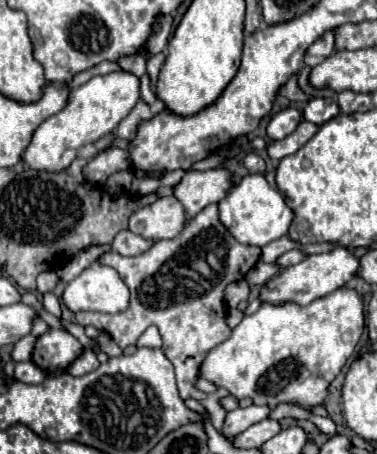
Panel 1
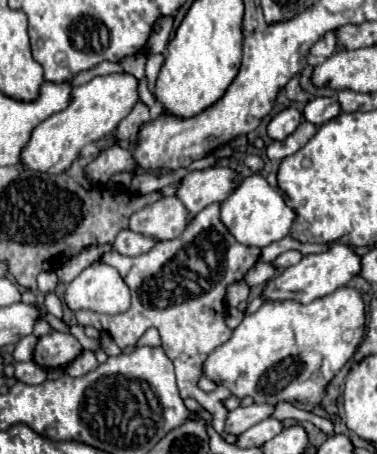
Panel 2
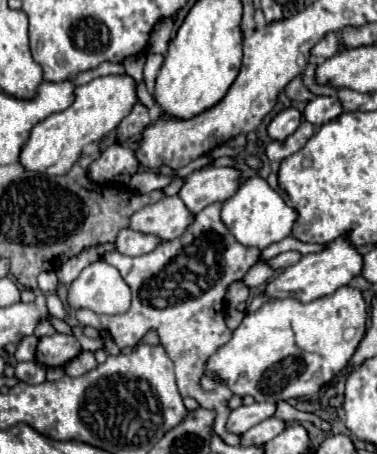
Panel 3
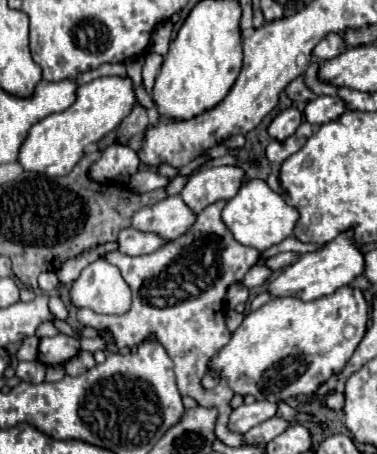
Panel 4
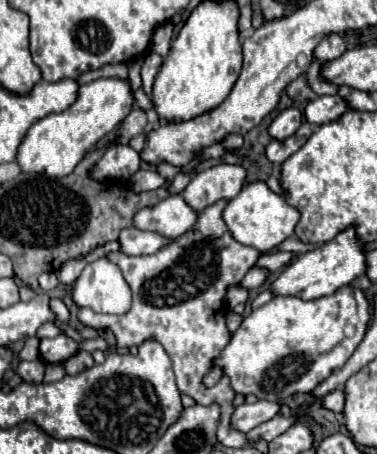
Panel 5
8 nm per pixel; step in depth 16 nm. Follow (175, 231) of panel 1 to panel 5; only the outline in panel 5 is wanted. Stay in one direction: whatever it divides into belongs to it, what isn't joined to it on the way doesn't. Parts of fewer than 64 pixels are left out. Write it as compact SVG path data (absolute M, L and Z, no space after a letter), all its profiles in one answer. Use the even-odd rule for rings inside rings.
M180 194L168 196L152 208L142 208L134 216L134 228L158 232L164 238L178 238L196 224L198 214L182 200Z

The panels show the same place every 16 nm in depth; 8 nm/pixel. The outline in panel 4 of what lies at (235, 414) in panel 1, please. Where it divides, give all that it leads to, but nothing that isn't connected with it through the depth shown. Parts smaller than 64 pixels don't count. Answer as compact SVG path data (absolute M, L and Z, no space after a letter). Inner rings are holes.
M254 402L250 406L242 404L240 408L236 408L232 414L230 414L230 420L228 420L228 430L232 432L248 432L248 428L254 428L256 424L272 418L276 414L276 404L274 402Z

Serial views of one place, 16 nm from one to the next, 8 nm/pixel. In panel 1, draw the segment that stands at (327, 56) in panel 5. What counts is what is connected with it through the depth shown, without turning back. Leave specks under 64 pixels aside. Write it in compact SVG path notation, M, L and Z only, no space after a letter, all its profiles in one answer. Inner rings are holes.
M324 32L324 36L320 36L310 48L308 48L308 56L318 56L318 58L326 58L334 52L334 34L332 32Z

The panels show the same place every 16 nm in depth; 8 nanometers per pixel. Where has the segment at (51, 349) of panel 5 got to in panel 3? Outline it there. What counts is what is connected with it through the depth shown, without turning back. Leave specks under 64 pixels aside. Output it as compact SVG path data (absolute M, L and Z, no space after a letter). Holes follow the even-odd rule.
M52 334L42 336L36 346L36 362L44 368L56 368L68 364L72 358L76 358L82 352L80 342L70 334Z

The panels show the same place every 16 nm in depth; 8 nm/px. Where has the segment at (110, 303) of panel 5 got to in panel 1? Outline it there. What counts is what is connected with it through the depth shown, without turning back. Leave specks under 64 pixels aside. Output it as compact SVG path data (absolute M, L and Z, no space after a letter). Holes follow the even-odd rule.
M90 264L78 278L66 284L62 304L70 312L96 310L96 312L124 312L128 308L130 292L120 280L118 272L110 266Z

